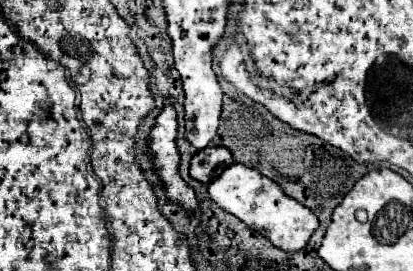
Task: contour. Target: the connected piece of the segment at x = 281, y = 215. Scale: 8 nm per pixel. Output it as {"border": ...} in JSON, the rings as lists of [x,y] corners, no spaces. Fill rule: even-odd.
{"border":[[[233,164],[231,168],[227,168],[227,172],[219,176],[219,180],[213,180],[207,186],[207,192],[211,200],[217,202],[225,212],[237,216],[249,228],[269,238],[271,244],[283,252],[303,250],[311,234],[319,228],[319,220],[307,206],[287,196],[277,182],[273,182],[271,178],[259,174],[255,168],[249,168],[245,164]]]}

